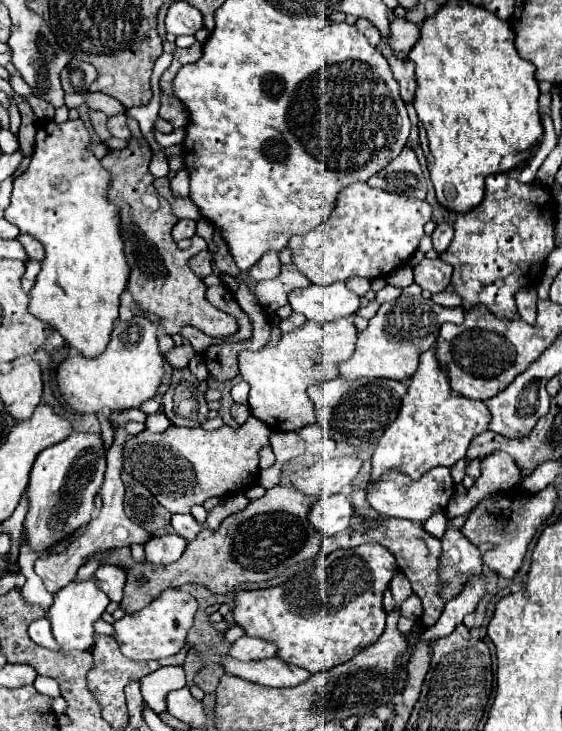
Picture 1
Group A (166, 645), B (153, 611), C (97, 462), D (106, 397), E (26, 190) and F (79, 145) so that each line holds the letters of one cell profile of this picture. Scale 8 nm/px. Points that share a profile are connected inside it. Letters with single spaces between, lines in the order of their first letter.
A B
C
D
E F

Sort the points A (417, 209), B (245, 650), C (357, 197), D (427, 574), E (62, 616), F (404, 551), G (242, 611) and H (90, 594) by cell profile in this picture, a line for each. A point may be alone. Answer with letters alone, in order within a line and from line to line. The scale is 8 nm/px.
A C
B
D F
E H
G

